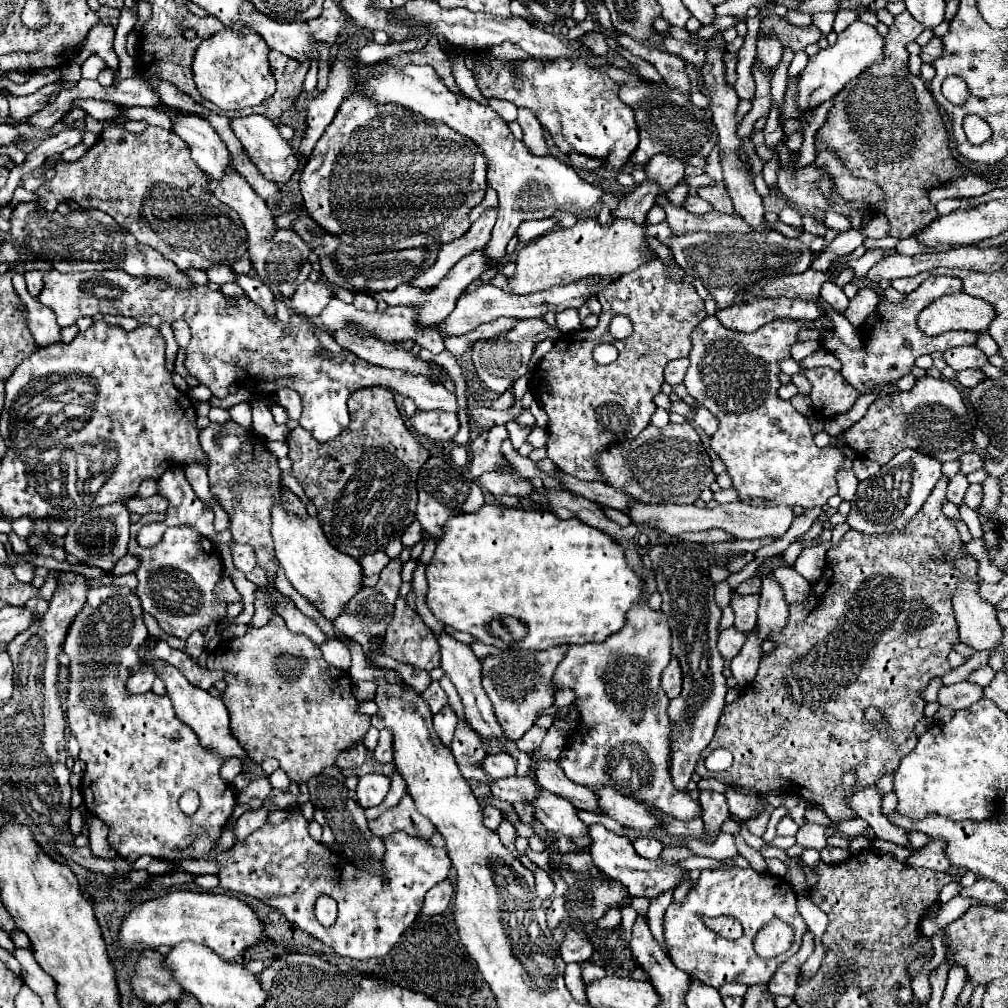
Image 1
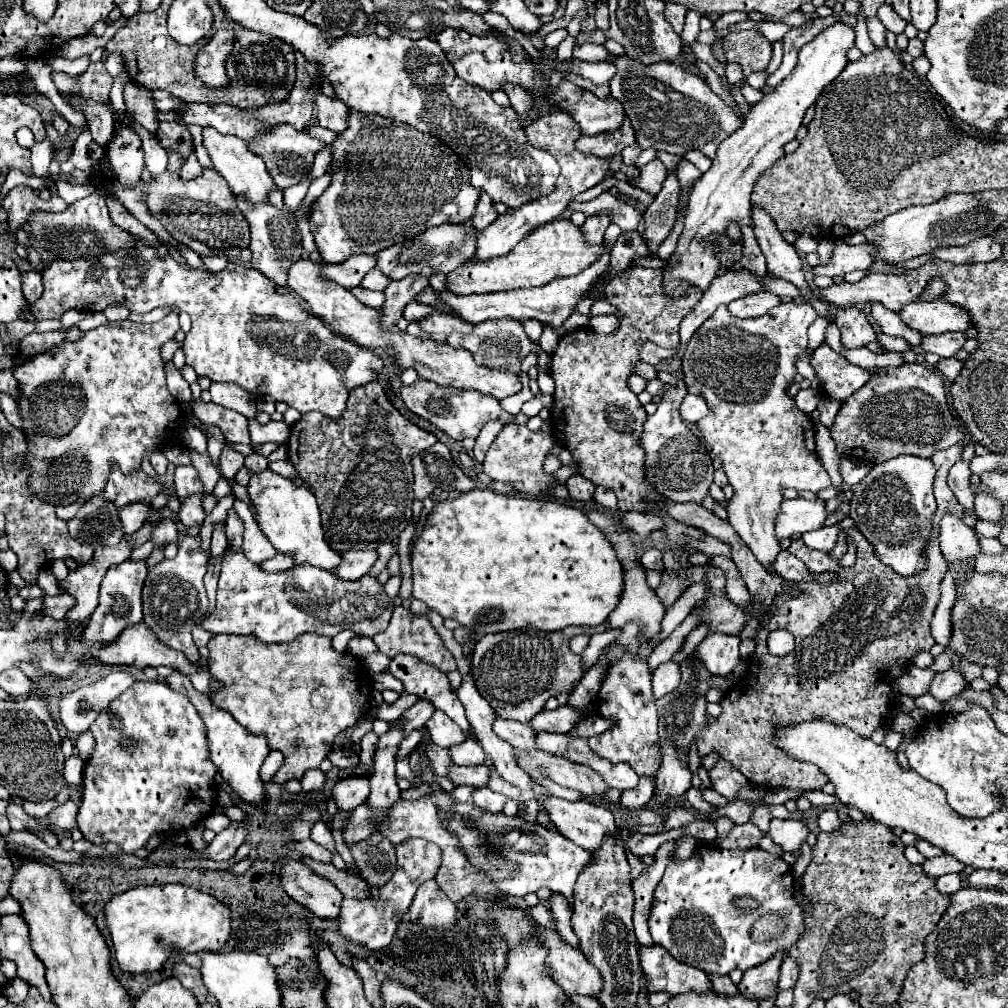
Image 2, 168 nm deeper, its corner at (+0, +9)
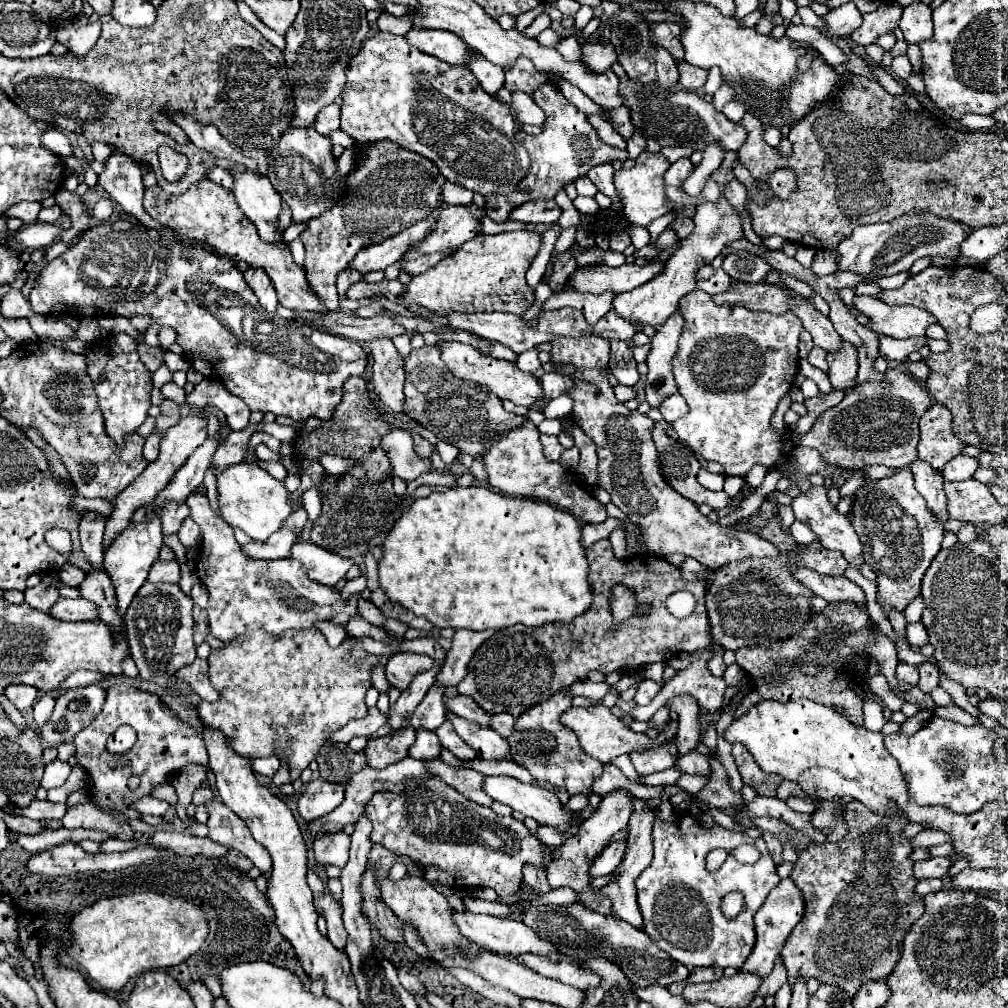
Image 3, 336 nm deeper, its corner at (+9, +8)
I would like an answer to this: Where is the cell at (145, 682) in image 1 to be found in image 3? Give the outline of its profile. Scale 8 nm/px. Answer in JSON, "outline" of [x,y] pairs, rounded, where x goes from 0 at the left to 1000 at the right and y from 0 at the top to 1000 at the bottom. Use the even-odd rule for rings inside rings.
{"outline":[[[99,680],[62,686],[56,691],[56,701],[50,715],[40,721],[42,737],[56,741],[60,737],[73,735],[73,731],[101,705],[103,695],[105,686]]]}

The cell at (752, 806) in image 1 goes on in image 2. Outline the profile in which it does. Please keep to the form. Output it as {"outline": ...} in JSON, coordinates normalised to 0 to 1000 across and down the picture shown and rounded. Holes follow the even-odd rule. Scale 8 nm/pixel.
{"outline":[[[713,754],[705,764],[703,764],[703,772],[707,776],[707,782],[719,790],[721,794],[729,794],[731,786],[737,778],[741,778],[739,770],[721,754]]]}

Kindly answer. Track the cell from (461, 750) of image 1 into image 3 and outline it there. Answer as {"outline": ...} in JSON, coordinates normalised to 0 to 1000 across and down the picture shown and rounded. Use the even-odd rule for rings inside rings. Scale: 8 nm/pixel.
{"outline":[[[393,648],[383,658],[383,674],[395,686],[403,686],[407,676],[425,664],[431,662],[431,654],[417,648]]]}

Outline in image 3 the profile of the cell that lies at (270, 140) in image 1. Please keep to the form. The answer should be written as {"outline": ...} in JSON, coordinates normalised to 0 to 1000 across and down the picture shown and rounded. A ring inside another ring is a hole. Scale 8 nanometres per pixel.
{"outline":[[[286,128],[280,140],[266,150],[266,178],[278,195],[290,207],[290,221],[304,221],[323,207],[327,207],[341,189],[341,176],[333,172],[333,158],[329,156],[329,142],[313,128]]]}

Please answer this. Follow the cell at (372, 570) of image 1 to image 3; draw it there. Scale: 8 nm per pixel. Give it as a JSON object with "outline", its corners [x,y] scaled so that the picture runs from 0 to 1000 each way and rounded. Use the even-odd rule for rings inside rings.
{"outline":[[[292,539],[290,543],[290,555],[304,561],[306,571],[313,578],[319,580],[335,580],[335,576],[341,574],[345,564],[351,561],[351,557],[345,557],[343,553],[333,553],[319,543],[312,539]]]}

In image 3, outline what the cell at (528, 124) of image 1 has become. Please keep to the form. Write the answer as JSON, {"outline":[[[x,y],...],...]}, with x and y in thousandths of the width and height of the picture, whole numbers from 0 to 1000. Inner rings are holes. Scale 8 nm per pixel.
{"outline":[[[470,53],[466,57],[466,63],[464,63],[466,70],[472,74],[472,78],[476,80],[478,88],[486,94],[490,94],[498,82],[500,82],[500,70],[494,66],[494,64],[488,64],[482,57],[478,57],[476,53]]]}

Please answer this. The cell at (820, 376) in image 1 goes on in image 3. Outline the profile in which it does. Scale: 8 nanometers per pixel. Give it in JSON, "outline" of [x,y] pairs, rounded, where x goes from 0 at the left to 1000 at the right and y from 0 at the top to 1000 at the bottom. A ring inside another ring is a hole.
{"outline":[[[808,344],[808,346],[804,348],[804,352],[802,352],[802,360],[808,362],[808,364],[812,364],[813,368],[821,370],[821,358],[819,358],[819,348],[817,348],[817,346]]]}

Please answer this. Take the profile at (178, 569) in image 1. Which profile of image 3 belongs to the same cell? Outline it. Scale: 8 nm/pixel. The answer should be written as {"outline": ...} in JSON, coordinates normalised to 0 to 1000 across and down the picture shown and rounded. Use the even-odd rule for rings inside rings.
{"outline":[[[145,576],[131,600],[123,610],[123,622],[127,628],[129,650],[139,664],[139,672],[143,676],[153,676],[161,684],[167,684],[173,674],[173,666],[188,660],[194,654],[194,640],[190,636],[190,602],[192,596],[173,578],[149,578]]]}

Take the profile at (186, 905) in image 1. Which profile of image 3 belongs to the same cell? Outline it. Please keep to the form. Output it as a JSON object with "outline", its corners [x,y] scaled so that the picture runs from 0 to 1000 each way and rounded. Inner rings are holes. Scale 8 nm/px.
{"outline":[[[151,884],[97,892],[73,908],[67,922],[71,926],[67,947],[83,959],[91,973],[115,983],[143,963],[185,953],[200,939],[208,924],[206,912],[196,898]]]}

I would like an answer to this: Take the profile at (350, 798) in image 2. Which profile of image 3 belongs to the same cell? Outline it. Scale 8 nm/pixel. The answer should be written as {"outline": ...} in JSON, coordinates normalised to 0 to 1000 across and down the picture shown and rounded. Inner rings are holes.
{"outline":[[[312,773],[304,779],[304,785],[296,795],[296,805],[304,814],[312,814],[331,805],[339,795],[341,795],[339,779],[321,773]]]}

